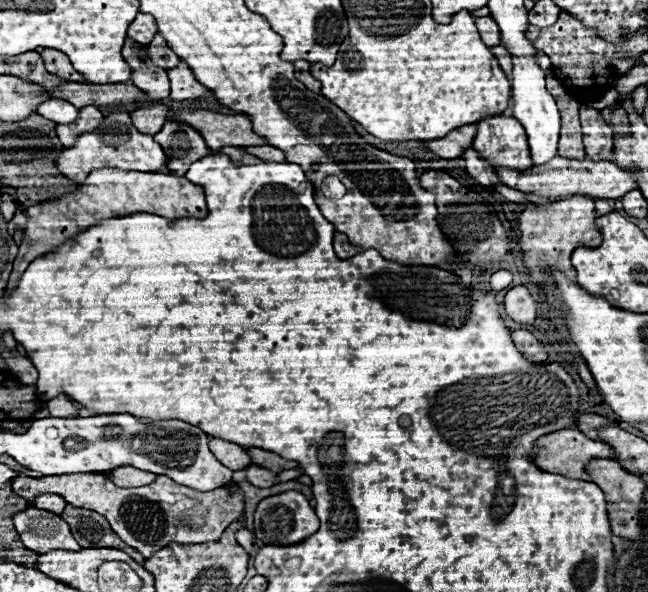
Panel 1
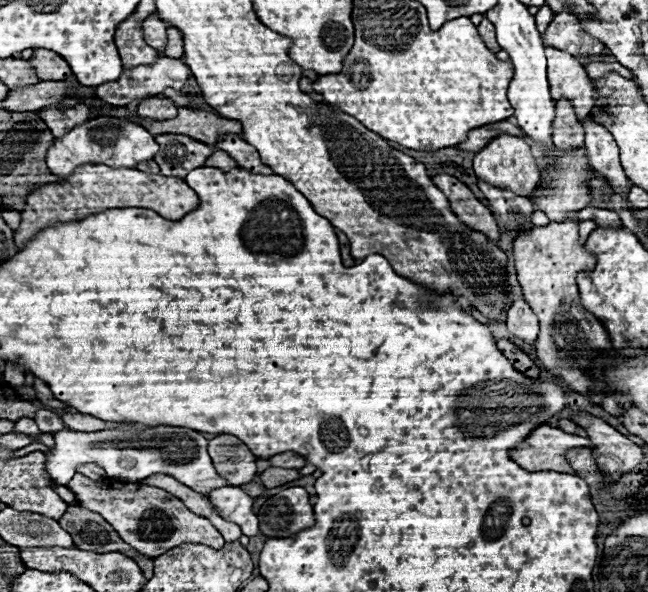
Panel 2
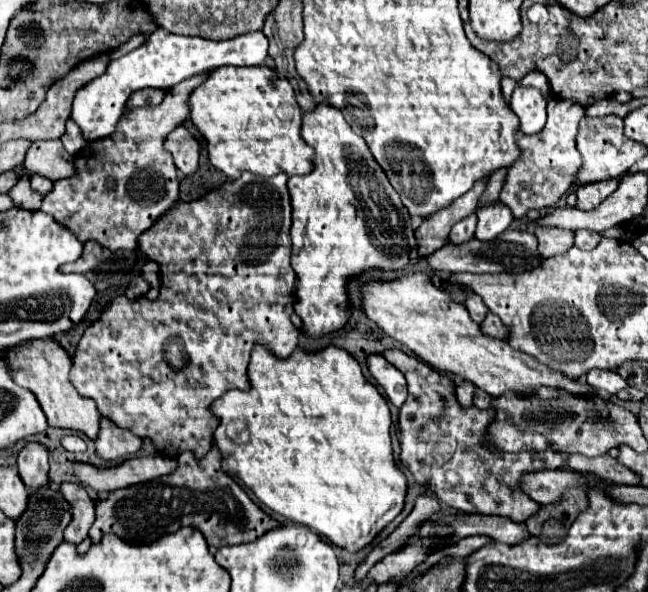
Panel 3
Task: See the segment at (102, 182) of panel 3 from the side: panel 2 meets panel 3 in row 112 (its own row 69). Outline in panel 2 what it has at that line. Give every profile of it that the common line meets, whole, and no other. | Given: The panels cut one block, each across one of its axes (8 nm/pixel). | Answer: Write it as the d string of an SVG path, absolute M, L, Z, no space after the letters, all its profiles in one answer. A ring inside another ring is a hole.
M158 56L158 60L154 64L144 64L144 66L134 66L134 68L124 68L122 76L118 80L114 80L114 84L100 84L96 88L96 96L112 106L126 106L134 100L142 100L142 98L150 98L150 96L158 96L162 94L166 88L184 88L186 82L190 78L190 68L186 68L186 64L182 60L170 60L166 56Z

